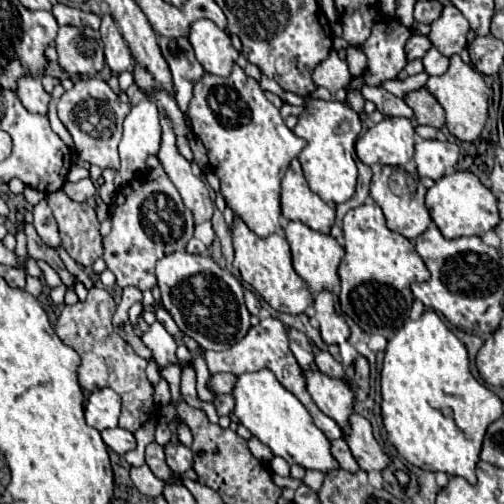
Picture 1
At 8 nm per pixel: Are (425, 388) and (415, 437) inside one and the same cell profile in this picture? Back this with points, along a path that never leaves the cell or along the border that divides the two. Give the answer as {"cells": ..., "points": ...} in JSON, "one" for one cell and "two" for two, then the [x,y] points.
{"cells":"one","points":[[422,404],[423,435]]}

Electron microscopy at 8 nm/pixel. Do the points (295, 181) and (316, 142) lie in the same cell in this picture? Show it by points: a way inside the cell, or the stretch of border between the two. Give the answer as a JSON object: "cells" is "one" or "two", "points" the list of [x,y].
{"cells":"two","points":[[298,157],[309,188],[321,200],[332,203],[335,206]]}

